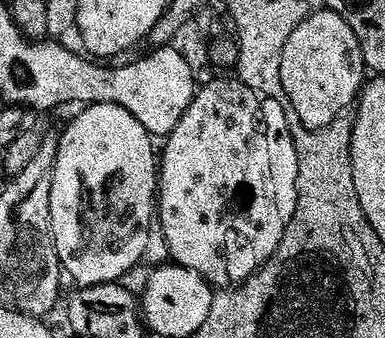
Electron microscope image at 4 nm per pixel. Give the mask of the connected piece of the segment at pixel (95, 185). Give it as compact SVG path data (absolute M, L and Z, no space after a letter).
M96 103L82 108L83 111L59 135L59 152L53 173L53 193L51 194L51 232L55 238L55 248L59 254L62 270L67 271L83 287L96 287L102 283L118 283L143 259L147 246L151 243L151 227L153 231L153 216L157 211L157 188L160 186L159 172L157 170L157 151L151 148L153 136L147 132L145 125L133 117L125 109L112 103Z

